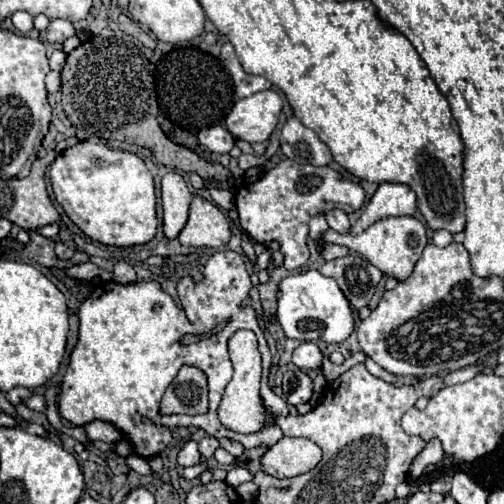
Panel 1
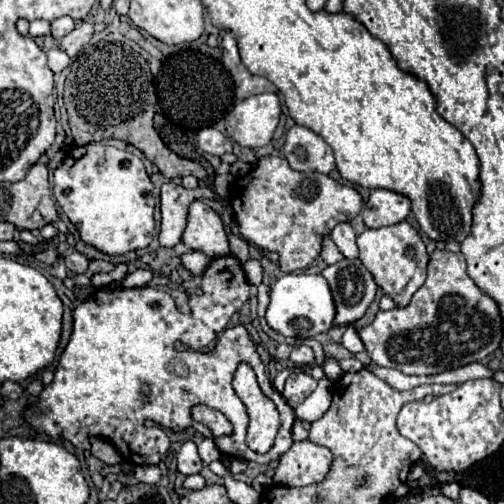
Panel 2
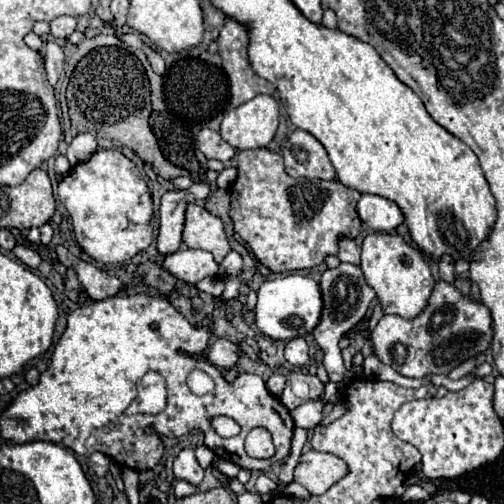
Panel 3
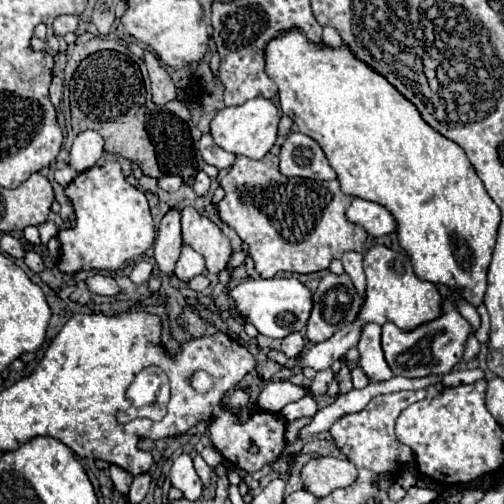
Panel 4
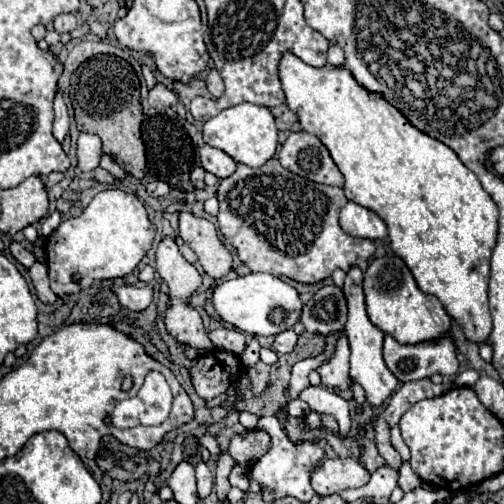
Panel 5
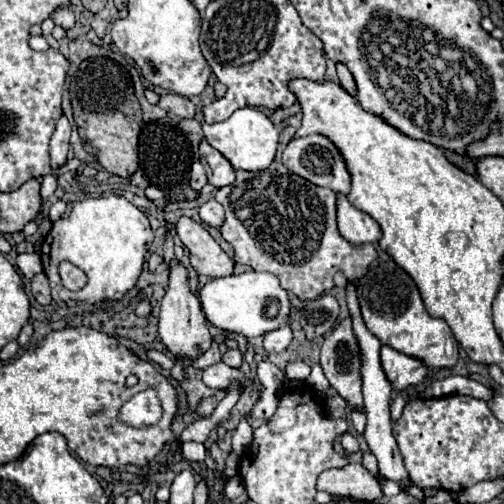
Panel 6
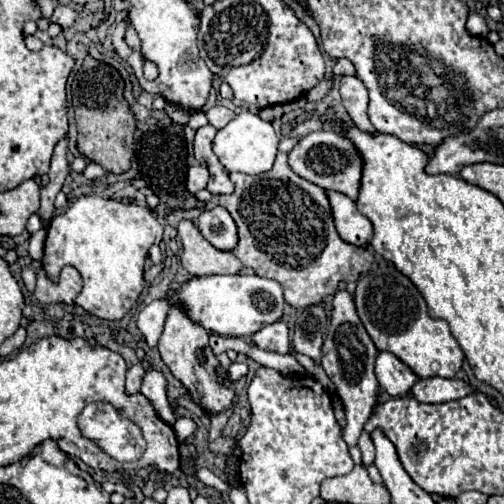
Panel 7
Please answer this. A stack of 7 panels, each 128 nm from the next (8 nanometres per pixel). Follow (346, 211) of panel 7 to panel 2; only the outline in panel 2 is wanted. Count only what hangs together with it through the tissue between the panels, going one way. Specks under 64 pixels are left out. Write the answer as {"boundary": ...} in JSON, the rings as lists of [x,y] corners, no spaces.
{"boundary":[[[386,188],[372,190],[362,210],[366,228],[382,228],[398,224],[406,220],[408,214],[410,214],[410,198]]]}

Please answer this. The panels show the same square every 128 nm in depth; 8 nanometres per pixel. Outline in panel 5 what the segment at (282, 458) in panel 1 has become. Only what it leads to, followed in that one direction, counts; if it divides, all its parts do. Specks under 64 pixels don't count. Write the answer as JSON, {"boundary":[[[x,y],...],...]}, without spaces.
{"boundary":[[[354,458],[324,460],[312,474],[312,488],[318,496],[330,496],[346,488],[360,488],[368,482],[370,474]]]}

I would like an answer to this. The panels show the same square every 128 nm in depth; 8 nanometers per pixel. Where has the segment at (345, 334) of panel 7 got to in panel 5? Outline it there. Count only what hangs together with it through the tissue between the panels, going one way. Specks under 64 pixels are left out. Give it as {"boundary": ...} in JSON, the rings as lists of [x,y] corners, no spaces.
{"boundary":[[[340,336],[336,344],[334,356],[318,368],[322,384],[328,388],[340,388],[346,390],[350,386],[350,374],[348,374],[348,358],[350,358],[350,348],[346,336]]]}

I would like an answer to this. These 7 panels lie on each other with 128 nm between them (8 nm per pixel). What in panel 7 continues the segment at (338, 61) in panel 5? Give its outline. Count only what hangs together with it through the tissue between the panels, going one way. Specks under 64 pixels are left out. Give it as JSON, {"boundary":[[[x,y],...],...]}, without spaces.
{"boundary":[[[342,76],[340,94],[342,94],[346,112],[350,114],[352,122],[364,132],[374,132],[374,128],[372,128],[372,124],[366,116],[366,108],[368,108],[368,90],[366,90],[366,86],[356,76]]]}

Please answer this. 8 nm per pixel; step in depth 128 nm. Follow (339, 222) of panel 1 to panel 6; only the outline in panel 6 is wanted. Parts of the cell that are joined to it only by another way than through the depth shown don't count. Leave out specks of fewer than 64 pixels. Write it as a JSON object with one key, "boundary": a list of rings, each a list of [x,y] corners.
{"boundary":[[[348,282],[346,286],[346,302],[348,302],[348,312],[350,312],[350,318],[352,318],[352,330],[356,332],[356,340],[360,344],[360,376],[362,376],[362,392],[364,392],[364,410],[366,410],[366,416],[368,416],[368,422],[366,422],[366,432],[364,432],[364,438],[368,442],[368,448],[372,450],[372,454],[376,456],[378,460],[378,468],[380,468],[380,474],[384,474],[388,480],[394,480],[398,482],[400,486],[408,484],[408,472],[404,468],[404,462],[402,462],[402,454],[398,450],[398,444],[392,436],[392,420],[390,420],[390,398],[394,394],[394,388],[390,384],[390,380],[386,378],[384,374],[384,368],[380,364],[380,348],[382,348],[382,342],[372,334],[368,332],[364,320],[362,320],[362,314],[360,314],[360,306],[358,306],[358,296],[356,296],[356,286],[354,282]]]}

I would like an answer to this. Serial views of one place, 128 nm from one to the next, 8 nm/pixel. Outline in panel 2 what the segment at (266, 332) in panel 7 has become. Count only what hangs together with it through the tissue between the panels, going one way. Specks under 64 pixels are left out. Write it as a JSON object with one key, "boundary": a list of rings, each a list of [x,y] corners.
{"boundary":[[[298,344],[292,348],[292,354],[290,354],[290,360],[296,364],[296,366],[306,366],[310,362],[314,362],[314,352],[310,346],[304,346],[304,344]]]}

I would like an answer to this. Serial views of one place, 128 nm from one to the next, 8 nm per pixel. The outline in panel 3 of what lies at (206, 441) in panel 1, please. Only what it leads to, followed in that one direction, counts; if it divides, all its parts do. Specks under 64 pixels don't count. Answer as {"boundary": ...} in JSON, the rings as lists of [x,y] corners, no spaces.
{"boundary":[[[198,446],[196,448],[196,458],[198,458],[202,468],[208,468],[212,464],[212,460],[214,460],[214,452],[208,446]]]}

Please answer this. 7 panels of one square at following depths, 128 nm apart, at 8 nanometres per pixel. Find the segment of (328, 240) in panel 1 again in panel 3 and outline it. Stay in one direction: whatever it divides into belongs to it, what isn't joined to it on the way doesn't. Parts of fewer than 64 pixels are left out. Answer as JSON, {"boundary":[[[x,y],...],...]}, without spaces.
{"boundary":[[[368,234],[362,242],[362,270],[366,282],[376,290],[378,300],[386,314],[398,314],[402,318],[418,316],[434,288],[434,278],[430,274],[430,264],[426,256],[410,246],[400,234]]]}

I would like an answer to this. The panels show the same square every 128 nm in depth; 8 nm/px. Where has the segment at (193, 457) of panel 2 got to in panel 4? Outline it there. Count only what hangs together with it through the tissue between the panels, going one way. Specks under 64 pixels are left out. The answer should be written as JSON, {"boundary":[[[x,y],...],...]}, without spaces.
{"boundary":[[[180,454],[172,468],[170,468],[170,482],[174,488],[184,492],[184,498],[188,500],[198,500],[202,494],[202,482],[196,476],[196,470],[192,466],[192,458],[188,454]]]}

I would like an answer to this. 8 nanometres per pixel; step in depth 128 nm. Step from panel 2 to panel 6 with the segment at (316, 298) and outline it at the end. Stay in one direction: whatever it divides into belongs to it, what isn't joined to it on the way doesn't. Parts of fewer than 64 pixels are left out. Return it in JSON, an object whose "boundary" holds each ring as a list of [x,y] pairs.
{"boundary":[[[244,272],[226,278],[214,278],[200,288],[200,302],[206,318],[224,332],[242,334],[246,338],[264,336],[288,322],[290,298],[272,272]]]}

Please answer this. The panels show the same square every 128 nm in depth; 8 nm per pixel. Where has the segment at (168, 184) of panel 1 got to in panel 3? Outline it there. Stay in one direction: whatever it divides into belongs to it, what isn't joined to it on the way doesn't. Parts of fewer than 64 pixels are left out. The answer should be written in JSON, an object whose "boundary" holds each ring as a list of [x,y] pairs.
{"boundary":[[[168,190],[160,202],[160,234],[158,234],[158,252],[168,256],[178,250],[182,244],[182,228],[184,228],[184,212],[188,206],[186,190]]]}

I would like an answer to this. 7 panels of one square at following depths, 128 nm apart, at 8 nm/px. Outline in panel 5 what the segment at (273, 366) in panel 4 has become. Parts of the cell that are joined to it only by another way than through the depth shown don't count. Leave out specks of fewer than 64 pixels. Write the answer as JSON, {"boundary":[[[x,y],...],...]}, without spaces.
{"boundary":[[[258,360],[250,370],[248,370],[248,378],[252,380],[254,392],[260,394],[266,386],[268,386],[268,378],[270,378],[270,366],[264,364],[262,360]]]}

